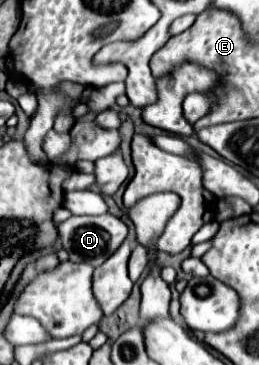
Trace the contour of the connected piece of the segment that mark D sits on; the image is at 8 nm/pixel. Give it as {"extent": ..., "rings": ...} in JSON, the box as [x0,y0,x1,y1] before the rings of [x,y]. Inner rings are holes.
{"extent":[58,212,128,266],"rings":[[[110,212],[102,214],[102,216],[70,216],[66,222],[58,224],[58,236],[62,242],[62,248],[68,252],[68,260],[70,262],[86,262],[90,266],[100,266],[102,262],[106,262],[124,242],[128,234],[126,224],[112,216]]]}

